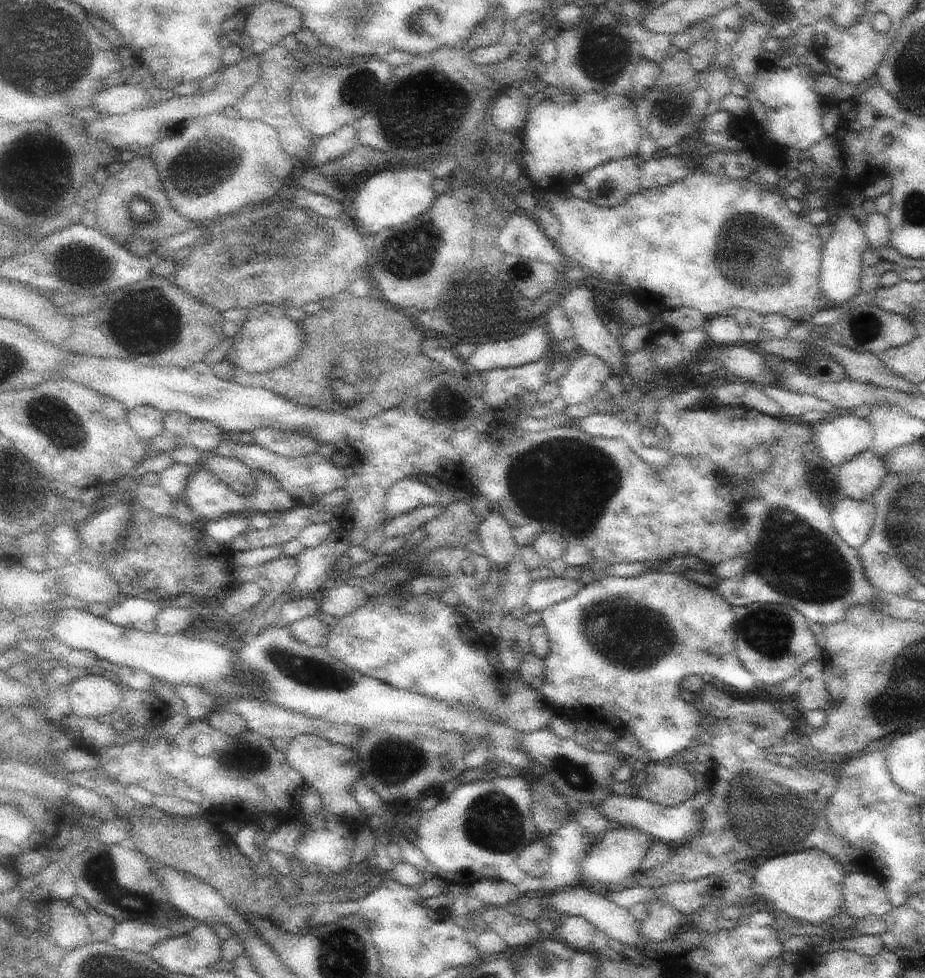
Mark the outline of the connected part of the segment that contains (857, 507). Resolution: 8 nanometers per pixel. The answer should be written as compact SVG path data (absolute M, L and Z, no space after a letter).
M842 498L831 512L831 517L840 538L848 546L859 550L872 534L875 523L875 501Z

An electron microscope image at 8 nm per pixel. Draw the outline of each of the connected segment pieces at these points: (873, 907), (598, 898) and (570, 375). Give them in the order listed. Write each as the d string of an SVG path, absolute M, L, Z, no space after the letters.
M850 873L844 883L843 912L861 919L869 914L887 915L893 909L887 888L874 876Z
M581 883L580 888L572 888L570 892L554 894L554 896L550 896L550 898L546 900L544 906L548 906L550 912L558 912L558 914L552 914L552 916L564 917L568 915L585 918L594 928L605 932L610 938L616 938L616 940L622 944L626 944L626 946L640 948L640 946L644 944L642 922L632 916L632 914L634 914L633 912L619 907L601 895L590 892L588 888L589 885Z
M580 352L557 381L559 395L567 406L595 402L595 397L611 375L608 363L592 353Z

